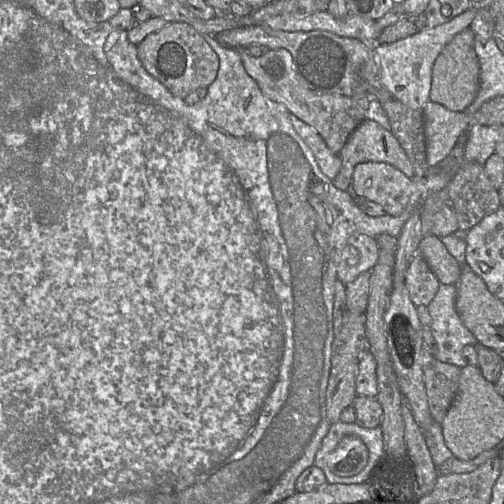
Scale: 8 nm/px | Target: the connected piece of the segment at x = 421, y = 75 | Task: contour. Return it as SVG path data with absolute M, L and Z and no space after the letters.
M470 8L449 22L434 28L425 28L393 43L373 44L373 59L377 69L377 77L393 98L412 109L422 110L424 105L430 101L432 71L439 53L456 34L469 28L475 14L476 10Z

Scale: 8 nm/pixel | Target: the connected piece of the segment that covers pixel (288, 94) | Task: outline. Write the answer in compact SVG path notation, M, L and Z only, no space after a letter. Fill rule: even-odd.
M246 49L238 51L246 72L256 81L262 93L283 104L291 114L315 128L333 153L339 154L351 133L366 118L366 110L351 97L316 93L304 86L294 70L292 55L288 50L269 50L260 57L252 57Z

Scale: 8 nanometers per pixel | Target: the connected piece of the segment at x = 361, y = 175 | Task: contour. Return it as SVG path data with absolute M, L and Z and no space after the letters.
M362 162L355 166L352 187L357 196L379 204L386 214L401 214L412 192L411 179L386 162Z

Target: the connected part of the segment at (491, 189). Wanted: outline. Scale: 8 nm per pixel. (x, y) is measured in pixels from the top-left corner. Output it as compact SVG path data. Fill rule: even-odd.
M463 162L447 184L459 229L468 231L500 208L499 191L486 175L484 165Z

